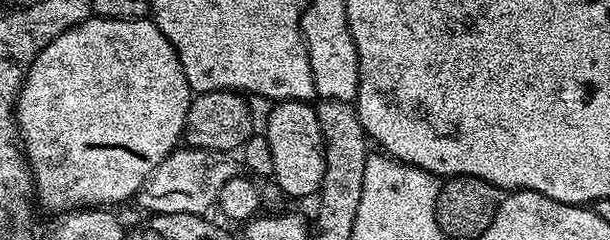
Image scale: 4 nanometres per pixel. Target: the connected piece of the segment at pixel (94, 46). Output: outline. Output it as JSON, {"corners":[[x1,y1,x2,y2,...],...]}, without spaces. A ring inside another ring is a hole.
{"corners":[[89,16,85,22,72,26,62,36,50,40,42,52,30,64,28,74,20,86,20,92,16,95,16,129,18,141,23,149,25,158,28,159,28,169,32,172,34,183,34,194,40,197,40,202,52,212,67,212,81,208,108,208,111,202,124,202,128,197,139,195,144,187,145,180,166,160,166,156,177,149,181,141,188,109,192,103,194,91,188,86,186,72,182,72,182,64,176,55,176,49,162,36,156,23,148,18,135,18,134,20,110,20,109,18,98,18]]}

